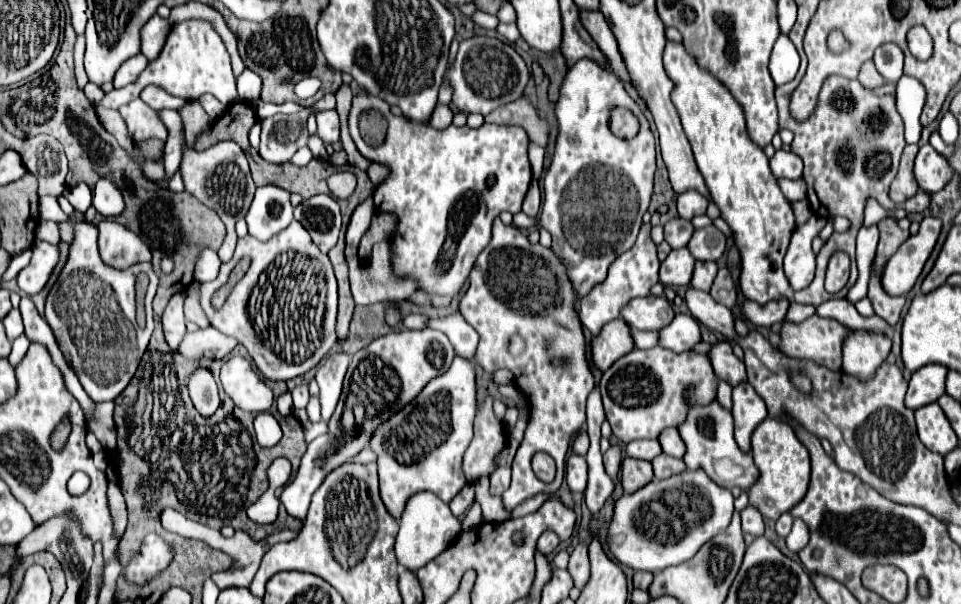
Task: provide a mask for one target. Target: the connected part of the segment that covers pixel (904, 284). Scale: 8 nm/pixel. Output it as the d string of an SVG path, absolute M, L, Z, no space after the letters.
M927 216L921 222L921 230L915 236L909 236L899 250L889 258L883 278L881 278L881 286L887 294L891 296L899 296L899 294L907 294L915 280L919 278L935 242L937 236L941 232L941 220Z

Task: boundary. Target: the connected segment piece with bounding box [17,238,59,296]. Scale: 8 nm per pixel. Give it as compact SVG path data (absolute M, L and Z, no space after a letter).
M35 238L31 248L33 248L31 264L27 268L23 268L17 276L19 288L29 296L39 294L45 288L55 266L59 264L59 246L57 244L51 246L49 242Z

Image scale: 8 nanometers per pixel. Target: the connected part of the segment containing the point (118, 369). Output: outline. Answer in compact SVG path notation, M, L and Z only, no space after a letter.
M89 222L75 226L75 240L71 244L69 260L47 296L45 320L83 390L93 402L107 402L115 400L131 382L153 332L151 324L141 330L135 320L135 278L139 272L149 272L151 266L143 262L119 270L103 264L97 240L97 226Z

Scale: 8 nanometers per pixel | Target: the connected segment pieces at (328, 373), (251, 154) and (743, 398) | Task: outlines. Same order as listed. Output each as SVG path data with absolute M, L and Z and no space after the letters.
M331 354L325 358L325 362L319 366L317 370L317 384L319 384L319 398L321 398L321 418L323 422L327 422L339 402L341 396L341 386L343 386L343 378L349 366L349 356L347 354Z
M237 104L237 106L229 106L227 112L213 124L213 130L203 134L197 140L197 150L207 150L211 144L217 144L221 140L233 140L237 142L243 152L247 154L247 160L255 160L255 156L259 156L257 150L251 148L249 144L249 130L253 126L253 108L247 104Z
M739 384L733 390L733 420L735 440L743 452L751 450L751 434L767 418L763 398L751 388L751 384Z

